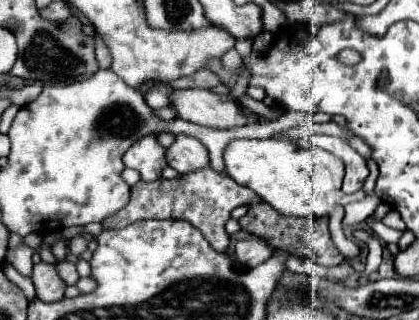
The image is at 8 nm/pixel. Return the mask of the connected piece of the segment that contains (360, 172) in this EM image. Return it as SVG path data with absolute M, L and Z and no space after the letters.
M312 136L310 144L322 150L328 150L330 154L338 156L344 162L344 180L342 180L342 192L352 194L362 188L366 176L368 176L368 166L366 160L352 150L344 140L332 138L332 136Z

